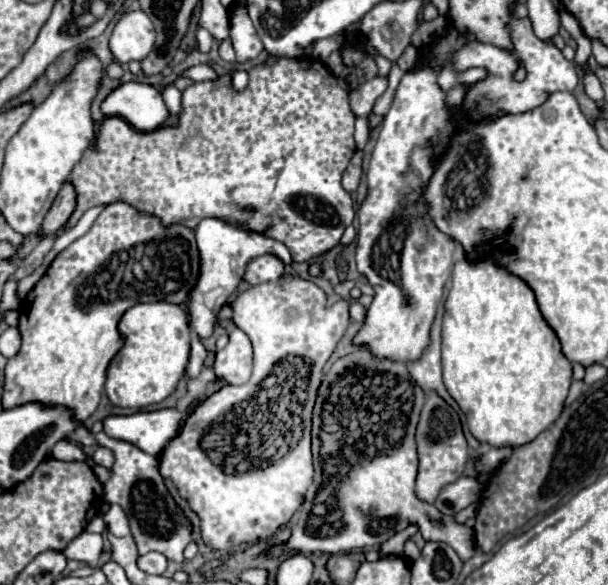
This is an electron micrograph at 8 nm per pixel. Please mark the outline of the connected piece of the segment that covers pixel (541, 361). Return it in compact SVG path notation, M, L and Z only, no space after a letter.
M480 244L480 252L482 256L478 260L468 260L466 256L462 256L456 264L454 264L454 272L452 272L452 288L448 292L448 298L444 302L444 318L442 318L442 372L444 372L444 384L448 388L448 392L452 394L452 398L458 402L458 406L464 410L466 420L468 420L468 428L472 432L472 436L480 442L488 442L490 446L522 446L522 442L530 442L534 440L542 430L546 430L546 426L550 426L562 412L562 404L568 396L568 388L572 384L572 364L570 360L562 354L560 348L560 340L556 336L556 332L546 324L546 320L540 314L540 308L536 304L536 296L532 292L532 288L518 276L510 274L498 260L496 254L498 252L512 252L510 244L502 244L502 246L490 246L490 244Z

